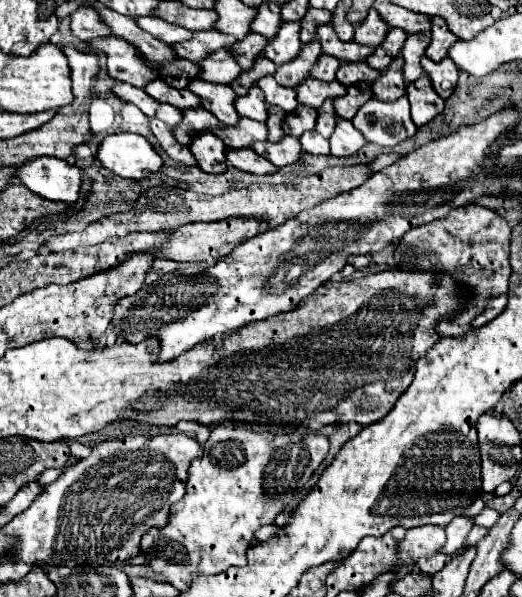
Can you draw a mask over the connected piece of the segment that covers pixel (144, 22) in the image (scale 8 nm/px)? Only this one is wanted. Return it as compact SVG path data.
M142 16L138 18L140 28L144 28L146 32L150 32L152 36L158 36L160 40L168 42L168 44L178 44L182 40L190 40L190 36L194 36L190 30L178 28L162 18L152 18L152 16Z

